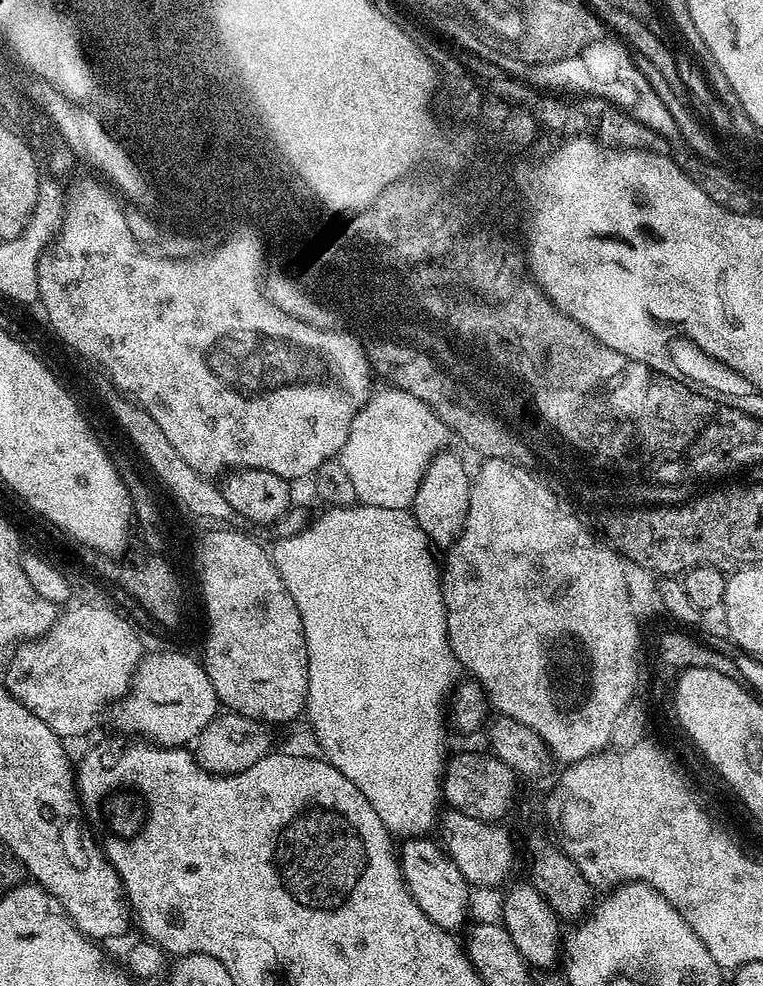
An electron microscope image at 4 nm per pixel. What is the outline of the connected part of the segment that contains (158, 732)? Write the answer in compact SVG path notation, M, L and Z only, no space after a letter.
M184 652L145 655L136 667L136 675L132 677L128 695L123 697L123 704L124 716L140 731L137 733L166 748L195 741L205 726L216 719L221 707L203 663Z

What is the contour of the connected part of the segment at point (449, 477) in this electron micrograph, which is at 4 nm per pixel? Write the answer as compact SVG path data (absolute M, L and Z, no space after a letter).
M451 450L438 453L426 470L418 486L418 494L412 500L411 514L418 526L427 534L433 545L441 544L444 550L452 547L456 537L464 529L464 519L470 502L470 468L463 459L459 460Z

